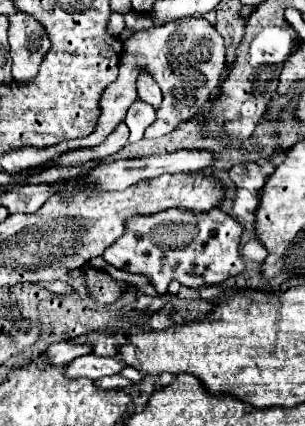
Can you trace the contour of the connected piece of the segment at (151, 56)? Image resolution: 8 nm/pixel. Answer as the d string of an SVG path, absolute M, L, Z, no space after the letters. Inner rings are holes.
M189 16L175 22L167 22L163 26L157 26L155 30L133 34L127 42L123 42L119 70L139 68L143 68L137 78L139 100L159 108L157 120L145 130L145 138L159 138L171 134L179 122L191 120L211 100L211 94L219 86L221 72L225 68L225 40L205 18ZM145 70L149 70L149 74Z

